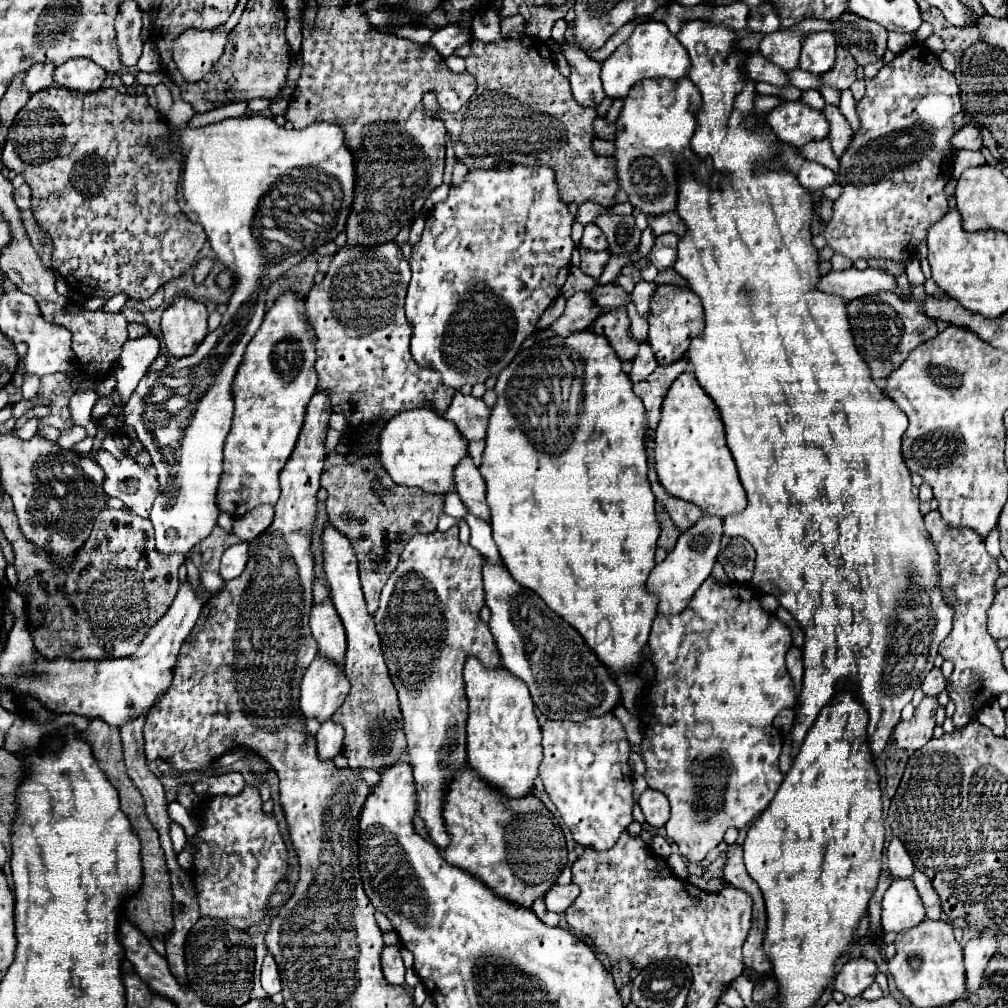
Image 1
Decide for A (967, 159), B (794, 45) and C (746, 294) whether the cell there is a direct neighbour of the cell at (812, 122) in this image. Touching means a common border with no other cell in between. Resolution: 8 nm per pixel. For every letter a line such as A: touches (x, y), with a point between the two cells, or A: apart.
A: apart
B: apart
C: touches (770, 129)

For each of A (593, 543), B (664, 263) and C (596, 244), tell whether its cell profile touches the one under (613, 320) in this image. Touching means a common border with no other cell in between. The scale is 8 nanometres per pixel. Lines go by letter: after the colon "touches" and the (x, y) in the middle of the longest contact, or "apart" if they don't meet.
A: touches (609, 343)
B: apart
C: apart

